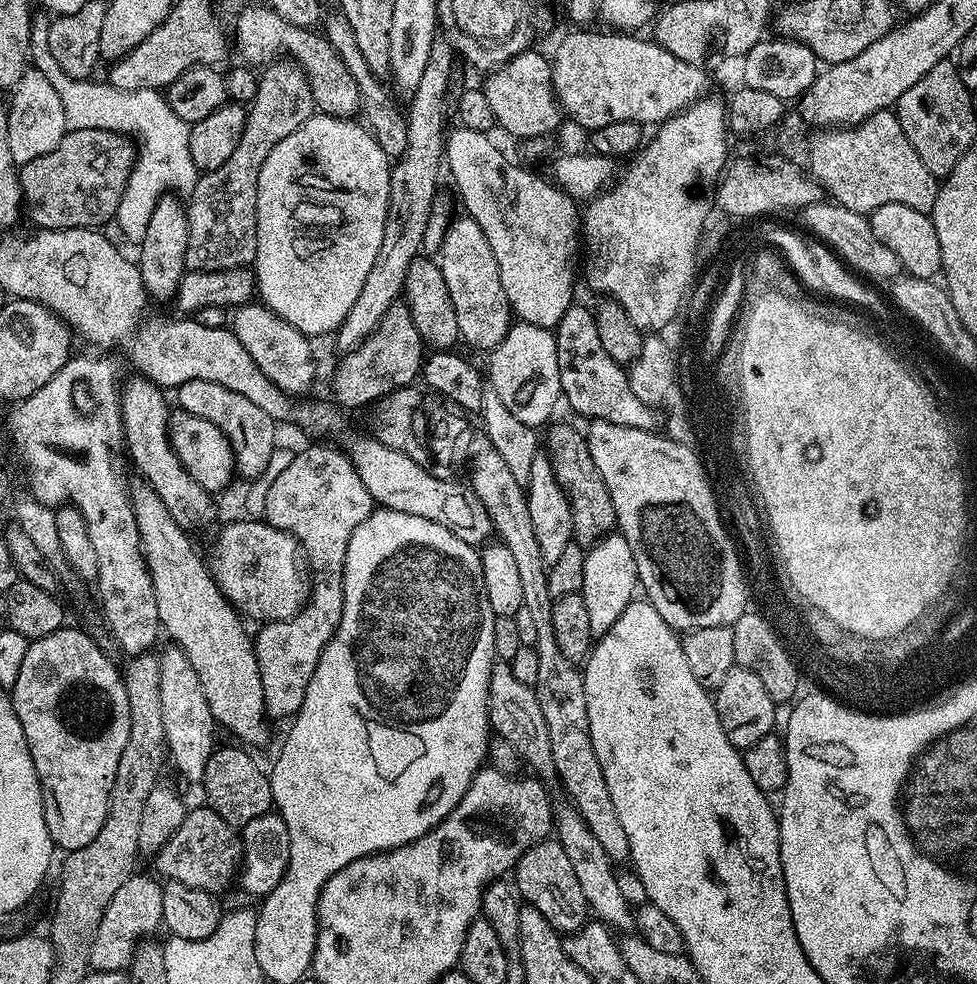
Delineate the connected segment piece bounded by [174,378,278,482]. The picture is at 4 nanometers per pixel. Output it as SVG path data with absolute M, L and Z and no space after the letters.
M194 378L186 382L181 388L175 389L174 400L176 400L183 411L188 412L191 416L206 418L206 422L214 422L222 434L230 442L232 452L236 456L236 472L245 476L245 481L251 482L262 474L266 469L266 464L270 456L278 447L276 441L277 421L266 414L250 398L242 398L242 394L237 394L235 390L228 389L227 386L218 386L218 382L202 382L202 378Z

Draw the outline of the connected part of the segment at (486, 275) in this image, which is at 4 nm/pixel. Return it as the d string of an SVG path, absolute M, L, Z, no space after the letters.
M467 214L457 215L448 225L446 238L438 249L438 263L442 278L446 278L446 290L450 290L460 340L472 348L497 348L512 327L514 315L502 288L498 261L494 250L490 250L490 242L486 242L486 234L482 234L482 226Z

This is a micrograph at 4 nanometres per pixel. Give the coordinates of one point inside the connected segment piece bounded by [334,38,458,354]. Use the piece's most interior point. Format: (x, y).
(415, 175)

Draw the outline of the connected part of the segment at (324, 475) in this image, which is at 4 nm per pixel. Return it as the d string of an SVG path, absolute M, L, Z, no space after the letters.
M328 442L309 444L312 444L309 448L299 449L295 453L293 462L271 483L270 492L266 495L264 520L300 541L307 567L310 569L310 591L303 610L289 620L265 623L261 627L264 629L254 636L256 661L264 691L264 711L273 721L280 720L283 716L295 717L302 706L302 698L306 698L306 686L310 686L310 678L314 678L314 670L318 666L318 660L322 658L322 650L330 642L334 630L338 630L338 622L342 618L344 563L350 534L354 534L354 530L362 526L362 522L366 522L366 518L374 510L370 490L362 486L362 478L358 478L358 470L352 465L347 451L339 452L338 449L331 448Z

